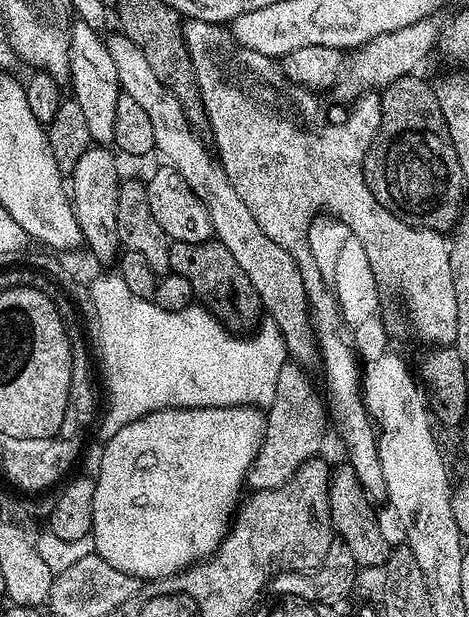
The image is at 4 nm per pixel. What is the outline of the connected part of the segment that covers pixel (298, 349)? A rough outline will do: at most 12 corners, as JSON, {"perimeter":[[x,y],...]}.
{"perimeter":[[123,33],[106,42],[121,92],[206,205],[291,362],[320,363],[299,265],[262,233],[219,158]]}

